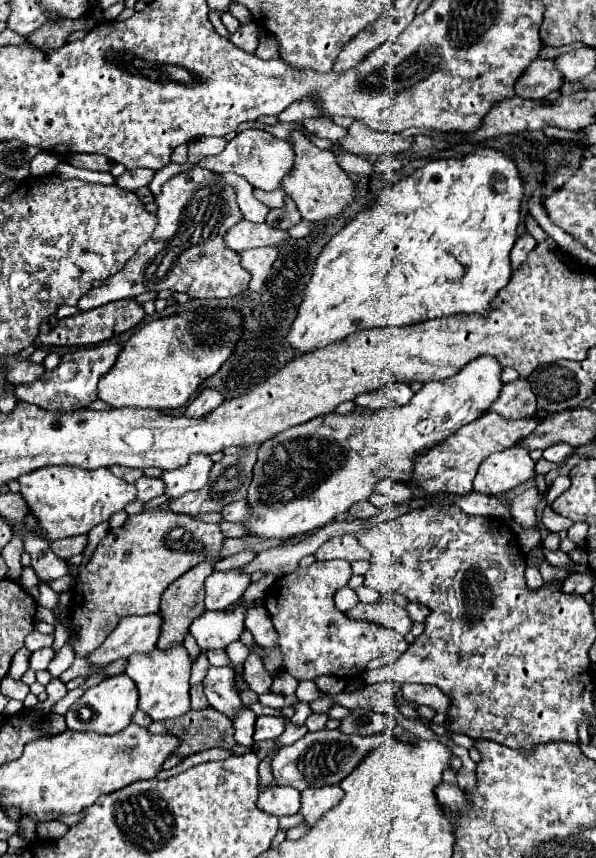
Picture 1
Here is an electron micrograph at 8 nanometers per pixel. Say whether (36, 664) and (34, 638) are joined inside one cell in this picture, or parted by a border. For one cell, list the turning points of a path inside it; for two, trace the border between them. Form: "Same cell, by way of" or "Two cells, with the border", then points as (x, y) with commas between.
Two cells, with the border (32, 653), (46, 647), (51, 647)

